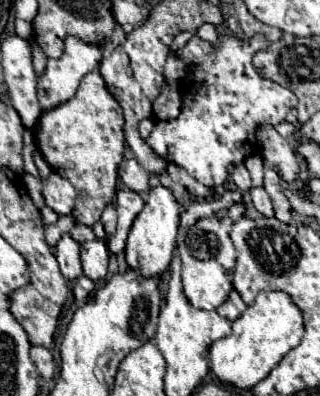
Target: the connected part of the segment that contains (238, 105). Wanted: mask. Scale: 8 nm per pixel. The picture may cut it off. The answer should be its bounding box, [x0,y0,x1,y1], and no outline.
[146,34,298,186]

